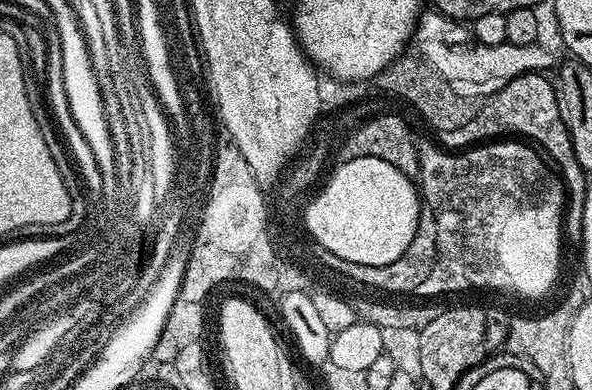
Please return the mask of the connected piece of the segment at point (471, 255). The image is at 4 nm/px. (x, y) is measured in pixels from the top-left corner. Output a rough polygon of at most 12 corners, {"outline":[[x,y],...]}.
{"outline":[[521,140],[425,166],[437,264],[416,297],[541,298],[563,186]]}

